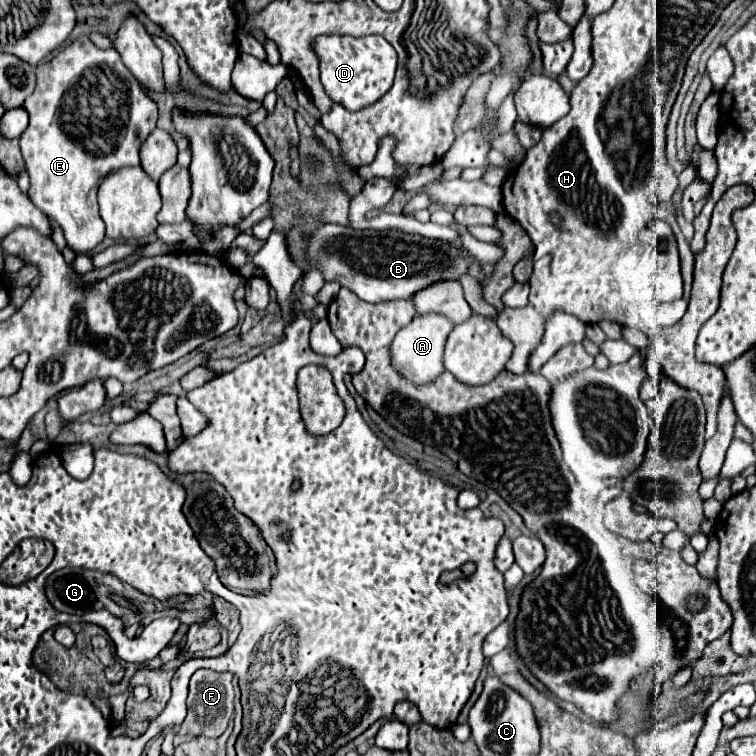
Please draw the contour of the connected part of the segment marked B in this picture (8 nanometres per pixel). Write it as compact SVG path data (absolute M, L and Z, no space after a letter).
M334 223L318 229L310 241L308 255L314 267L324 271L326 281L338 281L368 303L410 299L418 289L426 289L434 281L458 281L468 275L470 267L460 247L440 239L426 239L398 229L368 233Z

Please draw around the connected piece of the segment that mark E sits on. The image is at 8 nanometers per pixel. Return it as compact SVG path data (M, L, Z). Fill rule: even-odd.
M86 35L76 39L74 43L70 43L68 47L64 47L52 61L44 63L44 65L38 65L36 67L36 77L38 77L38 83L36 83L36 89L34 93L26 99L24 103L24 109L30 113L30 123L26 127L26 131L20 135L20 149L22 149L22 155L24 155L24 161L26 161L26 169L28 169L28 175L30 175L30 191L28 191L28 197L32 199L32 203L44 211L50 219L54 219L56 223L60 223L60 227L64 229L64 237L68 241L68 247L72 247L76 253L90 253L102 239L104 239L104 221L100 219L98 215L98 201L96 201L96 191L98 191L98 185L100 181L108 175L108 173L114 173L118 171L120 167L134 167L134 165L140 165L140 157L138 157L138 151L140 151L140 145L144 143L144 139L148 137L148 133L156 127L156 119L158 119L158 107L156 103L150 99L150 95L142 89L142 85L138 83L138 79L126 69L126 65L122 63L122 59L118 57L118 51L116 49L98 49Z

